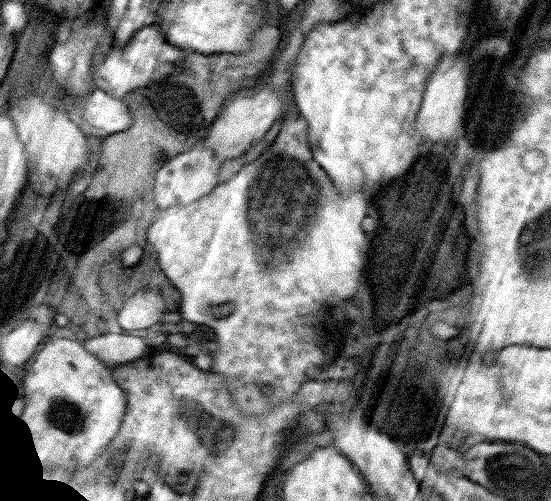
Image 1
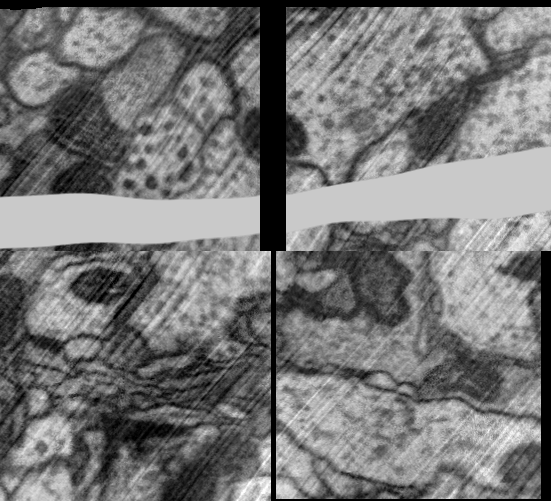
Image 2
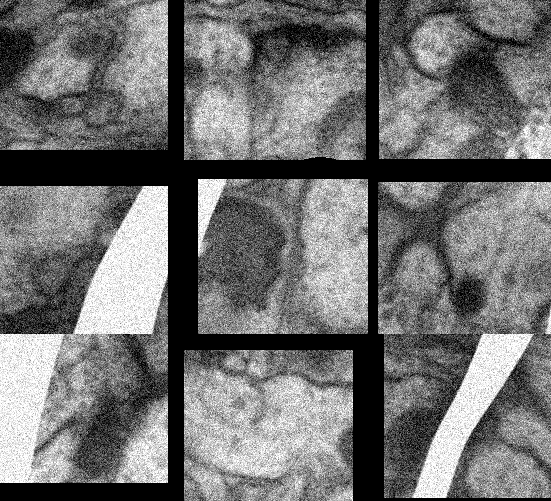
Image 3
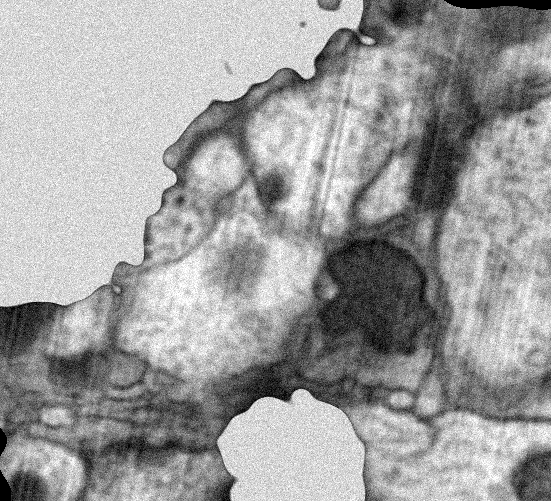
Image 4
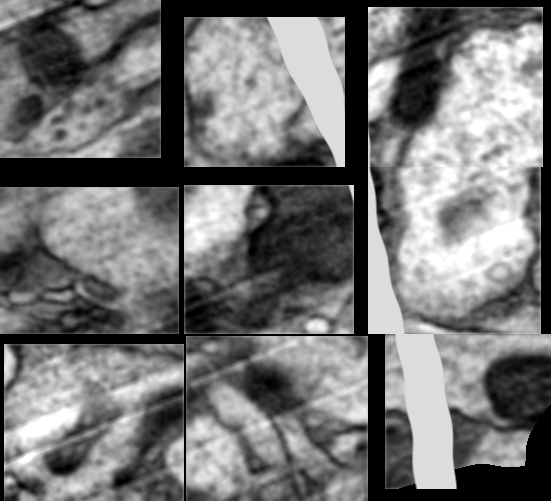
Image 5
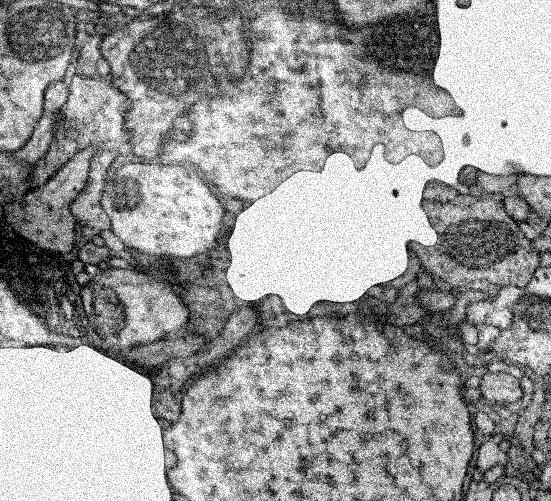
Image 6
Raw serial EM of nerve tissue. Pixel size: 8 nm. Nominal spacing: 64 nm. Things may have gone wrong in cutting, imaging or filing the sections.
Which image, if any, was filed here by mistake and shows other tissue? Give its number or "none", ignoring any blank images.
6

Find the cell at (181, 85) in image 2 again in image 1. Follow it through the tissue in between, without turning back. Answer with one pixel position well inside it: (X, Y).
(243, 125)

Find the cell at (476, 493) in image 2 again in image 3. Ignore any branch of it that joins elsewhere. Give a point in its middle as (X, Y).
(317, 488)

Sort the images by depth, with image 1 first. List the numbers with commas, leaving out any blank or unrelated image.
1, 5, 4, 3, 2

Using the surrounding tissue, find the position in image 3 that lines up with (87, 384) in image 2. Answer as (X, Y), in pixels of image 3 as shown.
(67, 142)

